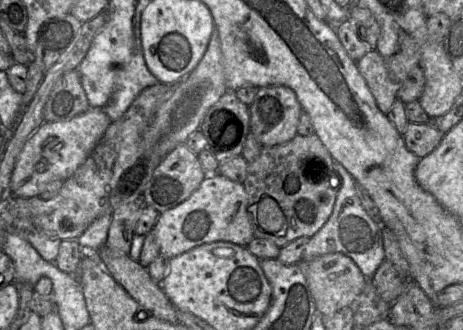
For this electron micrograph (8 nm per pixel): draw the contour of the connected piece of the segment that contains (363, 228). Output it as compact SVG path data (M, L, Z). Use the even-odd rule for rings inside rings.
M334 161L333 165L338 187L332 213L326 223L309 238L300 262L309 262L329 253L341 253L351 258L364 277L369 280L384 260L381 227L362 207L356 192L356 181L340 163Z

